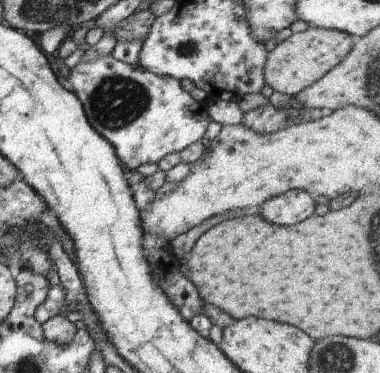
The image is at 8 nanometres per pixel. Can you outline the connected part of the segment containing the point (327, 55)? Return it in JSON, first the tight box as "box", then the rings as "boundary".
{"box":[265,27,356,98],"boundary":[[[314,27],[305,32],[297,32],[268,54],[265,63],[265,81],[273,90],[289,94],[293,98],[341,63],[349,55],[356,40],[353,36],[340,31]]]}

